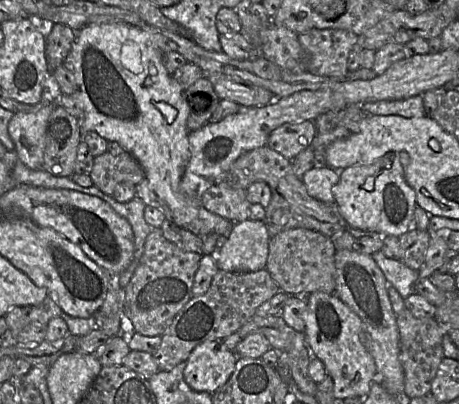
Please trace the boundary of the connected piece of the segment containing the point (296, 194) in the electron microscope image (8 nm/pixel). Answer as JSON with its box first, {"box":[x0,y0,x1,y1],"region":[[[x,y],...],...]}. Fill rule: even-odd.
{"box":[220,145,348,237],"region":[[[268,145],[242,154],[220,180],[233,188],[244,190],[256,181],[268,183],[271,188],[271,201],[266,207],[264,223],[270,237],[292,228],[306,228],[332,237],[348,226],[336,203],[325,203],[310,196],[303,180],[295,175],[291,161]]]}

